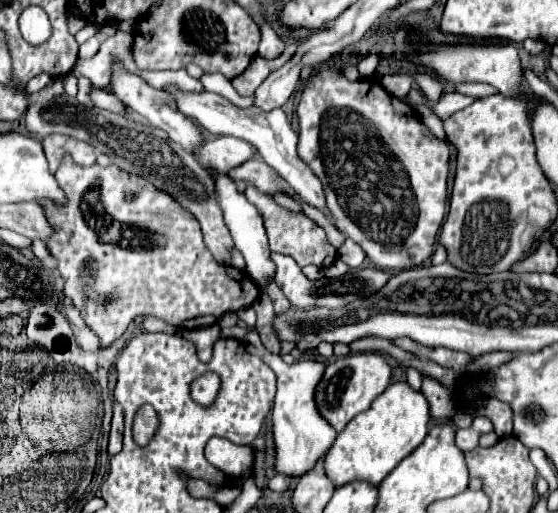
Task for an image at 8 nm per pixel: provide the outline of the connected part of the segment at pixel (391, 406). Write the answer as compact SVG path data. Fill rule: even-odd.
M407 382L391 384L373 404L355 416L327 452L325 472L337 484L367 480L379 484L405 456L409 456L427 436L431 422L429 402L423 392L413 390Z

